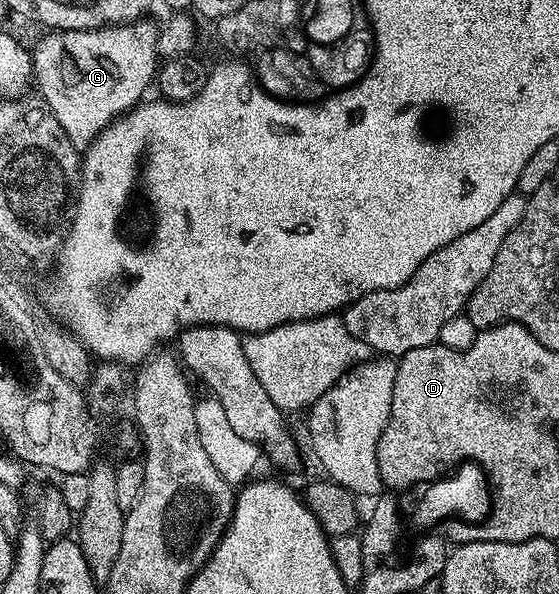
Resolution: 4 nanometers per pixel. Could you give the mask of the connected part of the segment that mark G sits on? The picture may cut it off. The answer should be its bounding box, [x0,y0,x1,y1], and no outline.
[32,20,159,148]

